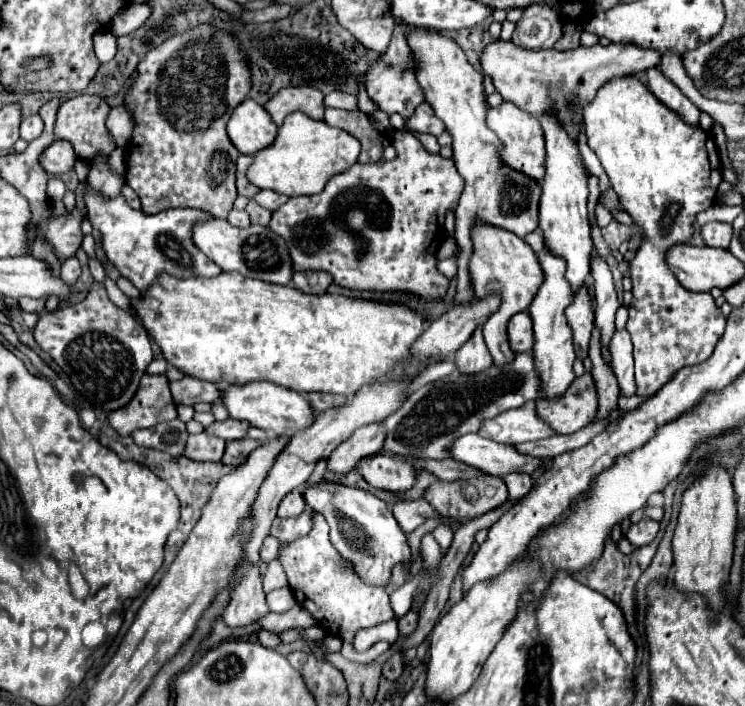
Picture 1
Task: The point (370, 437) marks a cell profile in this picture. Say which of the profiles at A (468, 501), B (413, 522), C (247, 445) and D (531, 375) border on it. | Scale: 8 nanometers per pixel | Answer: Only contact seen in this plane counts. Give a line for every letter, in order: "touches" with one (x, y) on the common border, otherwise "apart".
A: apart
B: apart
C: apart
D: touches (385, 435)

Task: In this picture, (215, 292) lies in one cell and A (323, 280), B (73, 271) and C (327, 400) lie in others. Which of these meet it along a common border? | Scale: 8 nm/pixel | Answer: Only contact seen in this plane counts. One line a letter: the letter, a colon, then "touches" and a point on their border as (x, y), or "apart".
A: touches (305, 292)
B: apart
C: touches (326, 392)

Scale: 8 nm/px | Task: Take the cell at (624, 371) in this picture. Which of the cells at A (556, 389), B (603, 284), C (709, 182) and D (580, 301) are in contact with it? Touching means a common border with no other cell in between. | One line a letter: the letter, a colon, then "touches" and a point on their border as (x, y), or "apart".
A: apart
B: touches (608, 345)
C: touches (633, 359)
D: apart

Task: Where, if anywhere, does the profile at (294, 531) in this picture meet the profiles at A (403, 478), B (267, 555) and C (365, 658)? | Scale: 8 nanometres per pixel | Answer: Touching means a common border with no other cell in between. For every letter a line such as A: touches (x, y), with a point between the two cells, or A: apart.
A: apart
B: touches (275, 537)
C: touches (305, 534)

